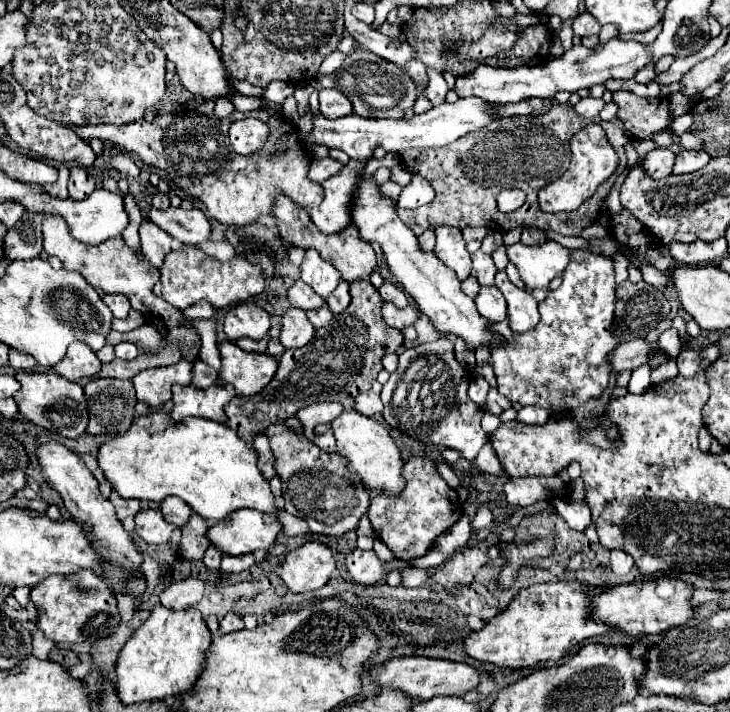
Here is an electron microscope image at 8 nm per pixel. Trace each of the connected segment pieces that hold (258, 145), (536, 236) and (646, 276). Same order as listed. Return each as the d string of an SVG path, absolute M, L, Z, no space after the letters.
M257 118L233 120L229 128L229 140L239 154L253 154L263 148L269 136L269 126Z
M529 228L529 230L523 230L521 242L523 242L523 244L529 244L529 246L541 246L541 244L547 242L547 238L545 238L543 230L537 230L537 228L531 230L531 228Z
M639 264L639 270L643 274L643 280L653 284L653 286L667 286L669 284L667 274L657 270L657 268L653 268L653 266L649 266L649 264Z

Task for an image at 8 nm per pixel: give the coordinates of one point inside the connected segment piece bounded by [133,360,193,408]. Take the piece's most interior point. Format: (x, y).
(153, 387)

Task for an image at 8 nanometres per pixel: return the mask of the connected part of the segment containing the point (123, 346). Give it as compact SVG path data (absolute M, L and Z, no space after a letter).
M121 342L121 344L115 346L115 356L117 358L123 358L123 360L133 360L133 358L139 356L139 350L131 342Z

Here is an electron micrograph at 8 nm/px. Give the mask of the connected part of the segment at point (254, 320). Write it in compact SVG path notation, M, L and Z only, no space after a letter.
M237 304L225 316L225 334L229 336L229 340L237 340L243 336L251 340L261 340L267 336L269 326L269 314L255 304Z

